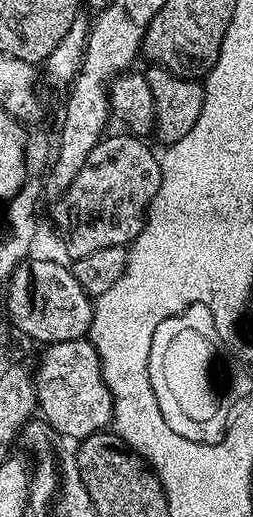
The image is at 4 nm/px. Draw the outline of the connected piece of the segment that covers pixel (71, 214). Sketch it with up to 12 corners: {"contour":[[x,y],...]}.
{"contour":[[106,134],[53,219],[70,260],[132,244],[161,184],[144,138]]}

